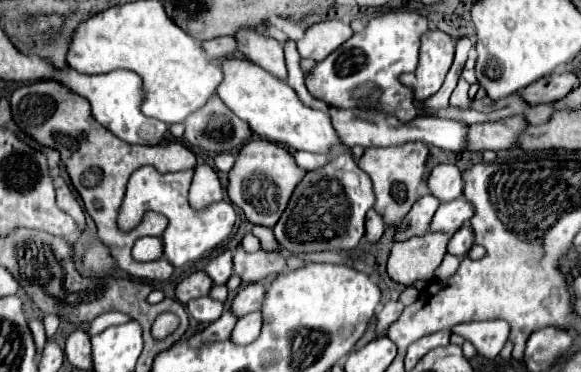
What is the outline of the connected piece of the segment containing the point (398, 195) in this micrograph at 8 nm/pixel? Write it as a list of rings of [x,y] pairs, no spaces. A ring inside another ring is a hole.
[[[409,141],[403,145],[391,145],[391,147],[369,147],[369,149],[365,149],[363,157],[357,161],[357,165],[373,181],[373,193],[375,193],[373,209],[379,211],[379,215],[385,221],[385,227],[397,231],[401,227],[407,211],[419,199],[417,189],[423,181],[427,157],[429,157],[429,147],[425,143]]]

